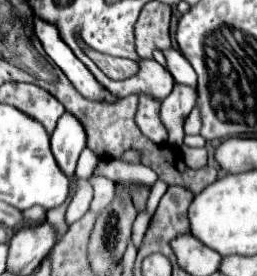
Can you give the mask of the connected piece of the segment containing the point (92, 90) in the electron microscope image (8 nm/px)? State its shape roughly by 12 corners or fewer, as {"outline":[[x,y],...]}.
{"outline":[[34,18],[46,54],[88,100],[116,100],[62,42],[54,24]]}

